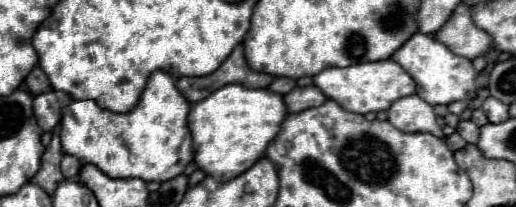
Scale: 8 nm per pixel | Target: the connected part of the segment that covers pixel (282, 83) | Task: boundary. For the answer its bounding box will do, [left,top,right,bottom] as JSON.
[270,77,296,95]

